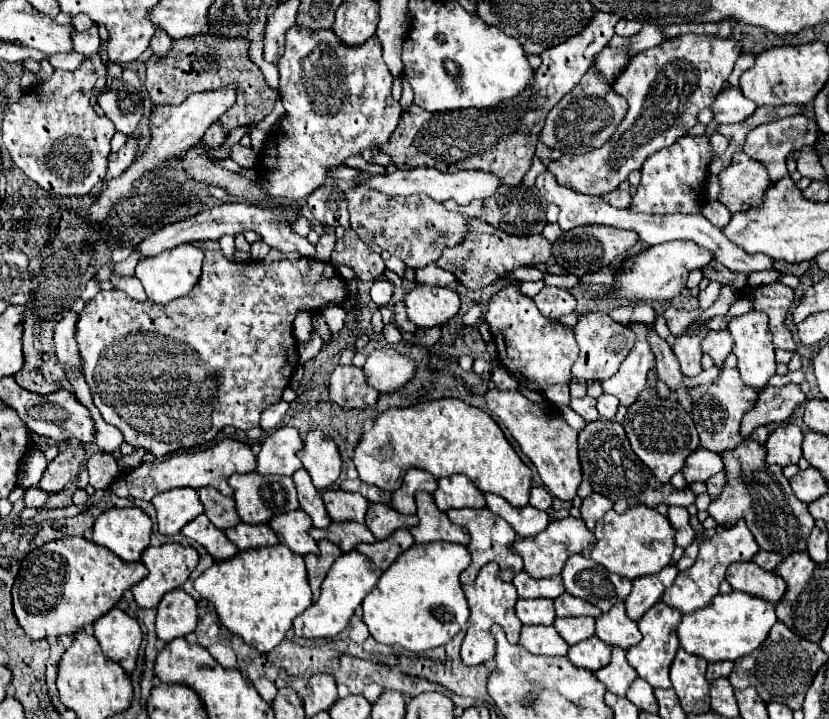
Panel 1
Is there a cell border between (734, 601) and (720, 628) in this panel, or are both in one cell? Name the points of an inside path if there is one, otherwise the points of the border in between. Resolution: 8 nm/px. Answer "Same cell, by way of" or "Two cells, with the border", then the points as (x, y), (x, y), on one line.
Same cell, by way of (725, 615)

